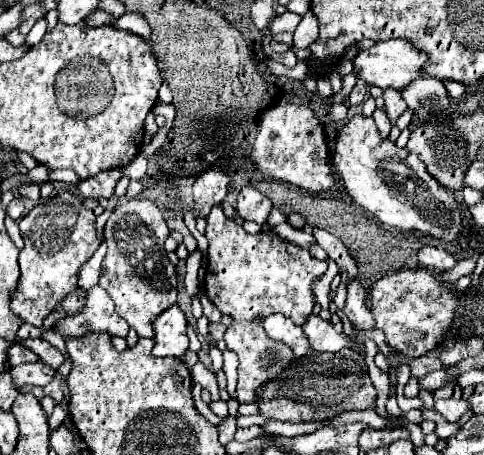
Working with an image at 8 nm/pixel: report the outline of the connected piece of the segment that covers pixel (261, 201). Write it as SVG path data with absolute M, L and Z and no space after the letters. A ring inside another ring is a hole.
M246 186L246 188L242 188L242 192L238 196L236 210L244 220L264 224L268 214L270 214L270 210L272 210L272 202L262 192L258 192L256 188Z

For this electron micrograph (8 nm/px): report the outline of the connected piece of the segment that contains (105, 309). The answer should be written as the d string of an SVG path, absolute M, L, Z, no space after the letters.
M94 286L86 292L86 310L56 322L56 328L62 336L84 336L86 332L108 332L112 336L126 336L130 326L122 320L116 310L114 302L108 292L100 286Z

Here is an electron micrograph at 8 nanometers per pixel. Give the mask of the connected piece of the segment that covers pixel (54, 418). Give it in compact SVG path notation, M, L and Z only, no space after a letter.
M57 404L52 415L49 417L50 430L57 429L68 415L67 407Z

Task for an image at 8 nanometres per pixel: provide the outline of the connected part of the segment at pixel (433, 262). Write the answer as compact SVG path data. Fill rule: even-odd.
M424 246L418 250L418 264L436 272L442 270L450 270L456 266L456 258L452 254L448 254L442 248L434 248L434 246Z

